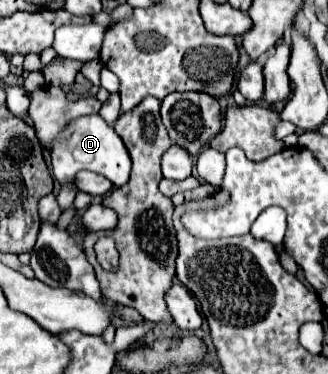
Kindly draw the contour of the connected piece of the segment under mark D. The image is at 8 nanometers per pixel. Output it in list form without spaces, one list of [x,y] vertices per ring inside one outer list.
[[[84,115],[84,117],[72,119],[60,131],[60,135],[52,141],[50,159],[52,159],[52,173],[62,187],[58,193],[58,203],[60,203],[62,211],[74,203],[72,183],[74,183],[74,175],[80,169],[92,169],[94,173],[102,173],[106,179],[110,179],[114,183],[114,187],[120,187],[128,181],[130,165],[132,165],[122,139],[116,135],[114,127],[108,125],[100,115]]]

